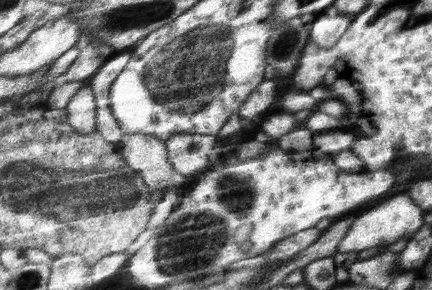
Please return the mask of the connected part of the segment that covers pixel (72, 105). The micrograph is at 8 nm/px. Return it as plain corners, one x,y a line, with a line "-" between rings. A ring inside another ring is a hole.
89,86
80,88
65,107
69,124
82,134
94,133
96,130
96,103

